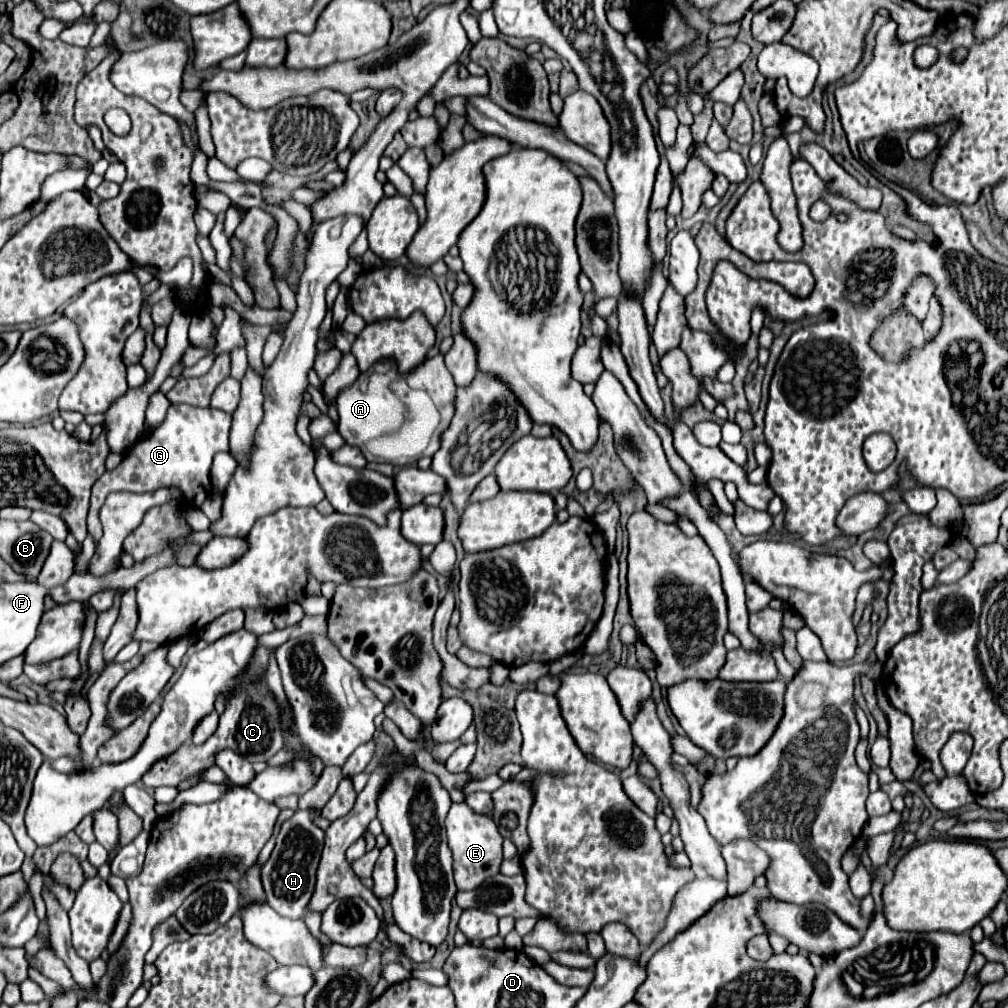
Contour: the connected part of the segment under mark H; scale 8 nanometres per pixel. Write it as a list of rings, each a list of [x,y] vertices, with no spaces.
[[[296,809],[294,815],[280,825],[276,847],[270,859],[262,865],[262,887],[266,893],[266,901],[274,911],[278,911],[278,915],[288,919],[304,917],[306,905],[316,885],[316,869],[322,855],[322,843],[324,831],[312,823],[312,815],[308,811]]]

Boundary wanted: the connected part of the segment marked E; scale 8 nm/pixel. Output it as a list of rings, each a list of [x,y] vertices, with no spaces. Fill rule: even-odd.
[[[452,803],[446,815],[448,845],[454,853],[454,881],[460,891],[470,891],[484,883],[488,877],[498,875],[502,863],[502,835],[488,815],[478,815],[462,803]]]

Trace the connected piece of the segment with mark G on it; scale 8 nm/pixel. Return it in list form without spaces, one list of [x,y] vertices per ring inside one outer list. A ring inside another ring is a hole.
[[[170,405],[166,419],[150,433],[142,435],[122,457],[122,463],[106,471],[92,487],[90,509],[88,509],[88,533],[94,543],[102,537],[102,524],[99,519],[100,507],[104,497],[114,491],[130,491],[130,493],[148,493],[162,487],[176,487],[184,501],[200,509],[204,499],[208,497],[210,485],[210,467],[212,459],[220,451],[228,451],[228,433],[230,433],[232,415],[220,409],[200,409],[190,405]]]

